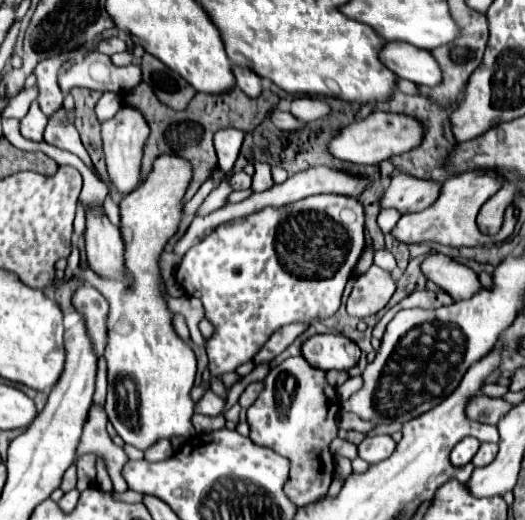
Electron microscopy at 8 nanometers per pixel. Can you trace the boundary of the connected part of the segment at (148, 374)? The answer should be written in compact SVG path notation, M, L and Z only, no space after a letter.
M161 155L155 159L151 175L147 175L145 183L139 185L127 199L121 201L121 235L125 241L125 255L127 255L127 271L131 271L132 283L103 279L91 269L82 271L79 278L93 285L109 301L110 311L107 320L108 342L105 349L107 369L109 369L109 391L105 409L109 421L113 423L117 435L127 443L141 451L153 447L159 439L173 439L173 437L193 437L195 427L191 423L193 417L193 399L191 389L197 372L197 360L191 347L183 343L171 325L171 311L167 311L167 303L159 295L159 267L157 259L167 243L167 239L177 231L181 221L181 197L185 195L187 183L191 179L191 163L179 159L175 155Z

